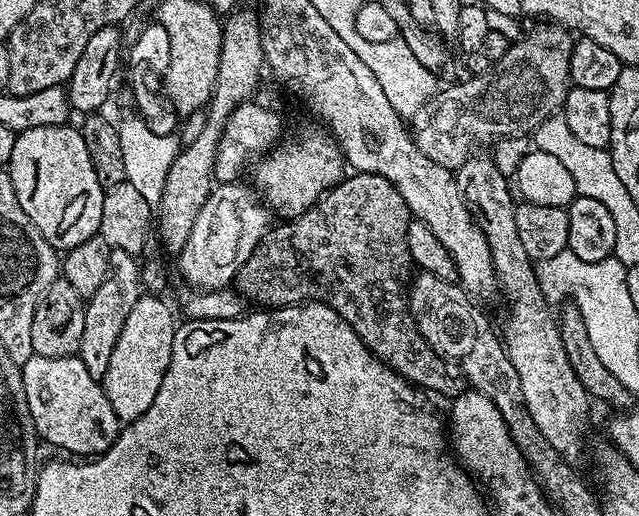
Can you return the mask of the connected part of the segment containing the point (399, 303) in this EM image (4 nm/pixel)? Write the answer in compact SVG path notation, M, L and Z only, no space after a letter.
M350 173L330 188L318 202L295 219L279 222L252 249L252 257L238 270L233 286L243 300L250 299L262 309L289 307L295 303L327 303L368 345L378 359L383 359L399 375L427 392L453 397L467 390L466 378L424 341L410 311L408 280L412 260L408 249L408 225L412 216L404 197L392 181L376 173Z

